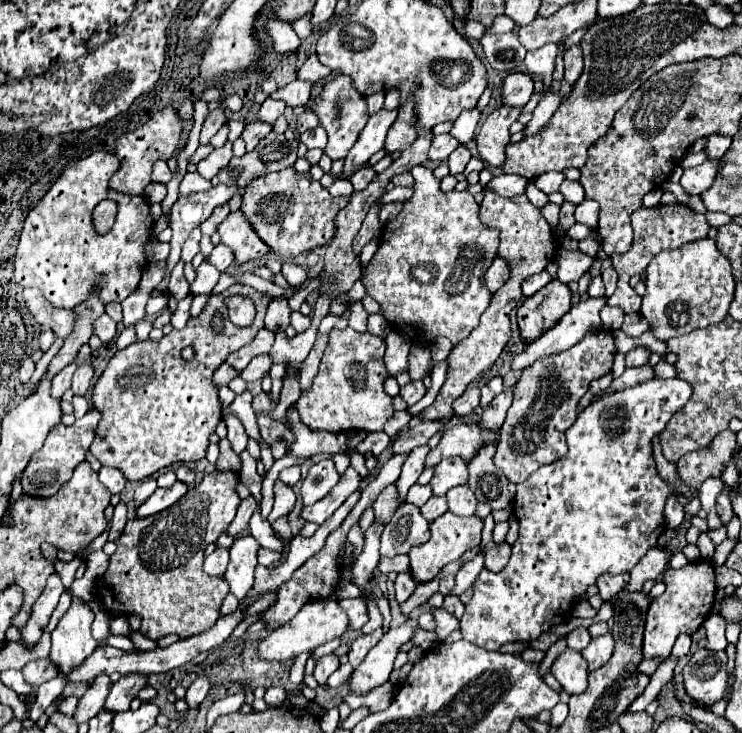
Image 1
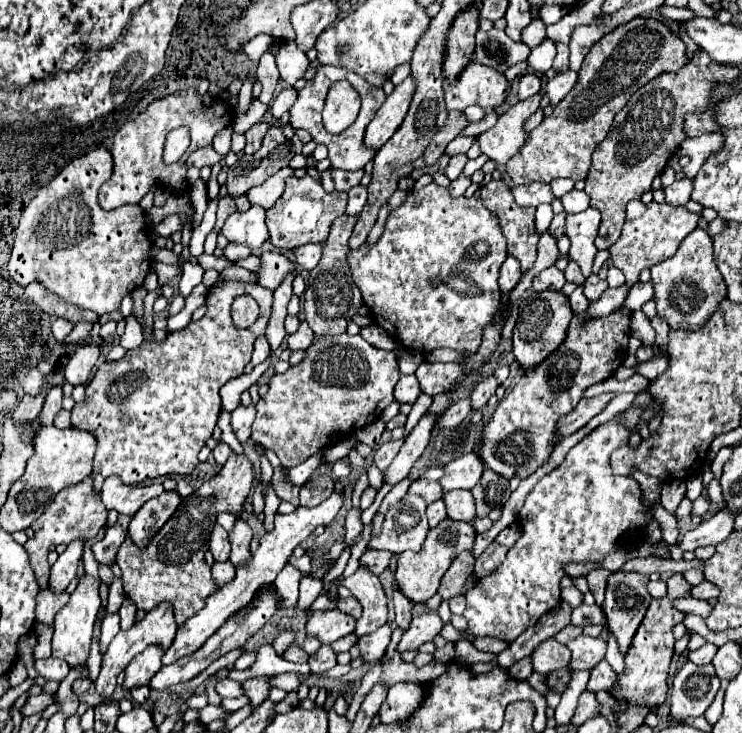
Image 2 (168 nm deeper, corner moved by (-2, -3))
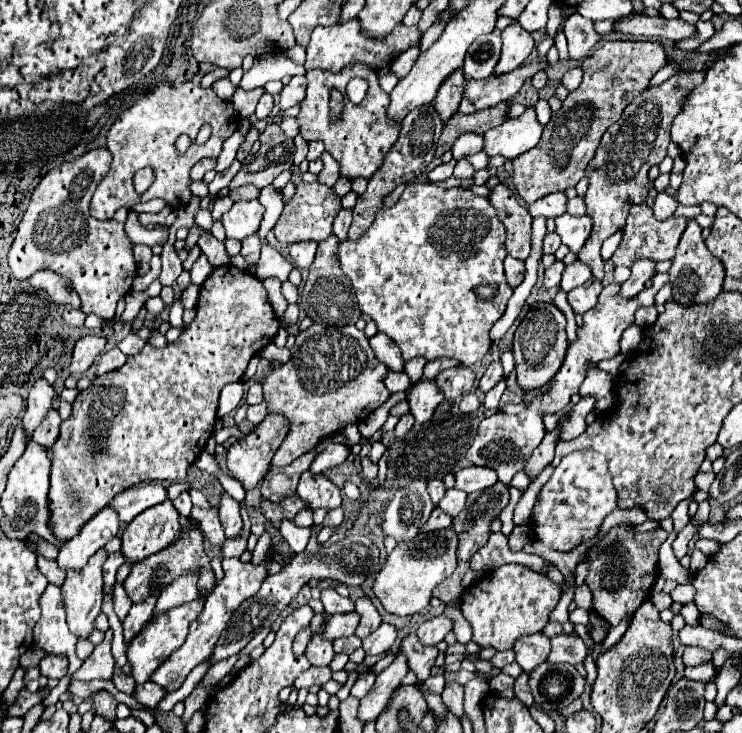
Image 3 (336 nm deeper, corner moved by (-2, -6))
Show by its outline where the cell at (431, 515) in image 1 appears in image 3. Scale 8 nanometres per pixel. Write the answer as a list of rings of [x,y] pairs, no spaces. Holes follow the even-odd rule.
[[[435,508],[433,512],[431,512],[431,518],[423,524],[423,528],[421,528],[421,532],[433,532],[433,530],[441,530],[441,528],[449,528],[451,526],[451,516],[447,516],[445,512],[441,512],[439,508]]]

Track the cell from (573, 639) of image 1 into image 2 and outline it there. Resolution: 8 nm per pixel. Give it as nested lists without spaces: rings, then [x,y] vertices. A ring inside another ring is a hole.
[[[567,625],[567,627],[563,627],[557,635],[555,635],[555,639],[559,641],[559,643],[567,643],[567,641],[571,641],[571,639],[575,639],[577,635],[581,635],[583,633],[583,629],[581,627],[575,627],[575,625]]]

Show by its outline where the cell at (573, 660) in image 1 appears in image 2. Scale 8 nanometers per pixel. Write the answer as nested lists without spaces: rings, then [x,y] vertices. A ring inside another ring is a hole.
[[[553,637],[545,639],[543,643],[537,645],[537,649],[533,649],[533,653],[529,655],[531,663],[533,663],[533,671],[545,675],[553,669],[561,669],[561,667],[569,667],[569,649],[561,643],[557,643]]]

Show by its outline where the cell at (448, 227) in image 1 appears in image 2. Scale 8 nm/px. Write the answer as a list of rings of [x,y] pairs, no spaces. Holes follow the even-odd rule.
[[[431,183],[423,189],[411,189],[407,193],[405,203],[389,213],[389,217],[385,221],[385,229],[383,229],[381,237],[377,239],[377,243],[373,243],[373,245],[363,243],[359,249],[351,249],[347,253],[347,263],[351,269],[353,281],[363,295],[363,303],[367,305],[367,309],[373,317],[373,323],[383,327],[393,339],[401,341],[401,345],[405,345],[405,349],[413,349],[419,353],[431,353],[433,349],[449,347],[449,349],[455,349],[455,351],[467,353],[467,355],[473,355],[479,349],[481,333],[501,305],[501,289],[497,285],[497,277],[499,277],[499,267],[503,265],[505,259],[507,259],[507,243],[505,243],[505,237],[501,233],[497,217],[491,211],[487,211],[485,205],[477,197],[451,197],[449,191],[445,187],[439,187],[437,183]]]

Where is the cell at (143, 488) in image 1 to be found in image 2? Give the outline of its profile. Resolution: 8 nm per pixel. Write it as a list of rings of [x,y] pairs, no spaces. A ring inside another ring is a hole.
[[[107,477],[101,489],[101,501],[107,507],[107,511],[115,509],[117,513],[123,515],[133,515],[139,511],[143,503],[157,497],[163,493],[163,485],[157,483],[156,490],[149,490],[143,485],[121,485],[119,477]]]

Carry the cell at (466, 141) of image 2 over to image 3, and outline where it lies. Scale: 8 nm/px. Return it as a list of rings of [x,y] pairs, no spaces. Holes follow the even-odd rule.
[[[463,134],[459,136],[459,140],[453,144],[453,158],[455,160],[461,160],[461,158],[467,158],[471,154],[477,154],[483,150],[483,136],[479,134]]]

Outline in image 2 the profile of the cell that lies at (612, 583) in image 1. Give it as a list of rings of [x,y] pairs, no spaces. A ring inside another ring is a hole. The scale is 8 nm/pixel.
[[[593,569],[593,571],[587,575],[589,591],[593,593],[597,605],[603,603],[603,593],[605,593],[605,585],[607,585],[607,577],[609,577],[609,575],[611,575],[611,573],[609,573],[607,569]]]

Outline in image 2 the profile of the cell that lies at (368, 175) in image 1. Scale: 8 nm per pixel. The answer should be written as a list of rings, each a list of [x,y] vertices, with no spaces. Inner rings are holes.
[[[355,185],[355,187],[349,191],[349,201],[347,201],[345,215],[359,215],[365,203],[367,203],[367,187]]]

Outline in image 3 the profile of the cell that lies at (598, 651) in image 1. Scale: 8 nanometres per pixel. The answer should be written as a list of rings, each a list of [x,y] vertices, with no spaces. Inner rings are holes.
[[[561,634],[551,638],[551,654],[549,654],[549,662],[551,664],[581,664],[587,656],[587,646],[583,642],[583,638],[579,638],[577,634]]]

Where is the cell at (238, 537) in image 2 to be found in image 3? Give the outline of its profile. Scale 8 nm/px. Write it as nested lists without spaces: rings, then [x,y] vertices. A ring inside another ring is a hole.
[[[223,494],[221,506],[219,506],[219,520],[223,524],[227,538],[237,538],[243,530],[243,520],[239,514],[239,502],[235,502],[229,494]]]

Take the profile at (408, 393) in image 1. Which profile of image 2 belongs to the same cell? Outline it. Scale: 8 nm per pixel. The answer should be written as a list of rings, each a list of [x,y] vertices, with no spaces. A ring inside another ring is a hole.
[[[399,375],[399,381],[395,385],[395,399],[399,403],[415,403],[415,399],[421,395],[421,389],[417,385],[415,375]]]

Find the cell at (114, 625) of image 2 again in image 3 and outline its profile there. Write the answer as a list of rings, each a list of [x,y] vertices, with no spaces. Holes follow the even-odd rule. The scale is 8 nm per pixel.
[[[109,628],[105,632],[105,640],[95,646],[93,654],[83,662],[83,666],[79,668],[71,677],[70,683],[75,680],[89,681],[93,679],[111,680],[113,676],[113,654],[111,654],[111,638],[113,638],[113,630]]]

